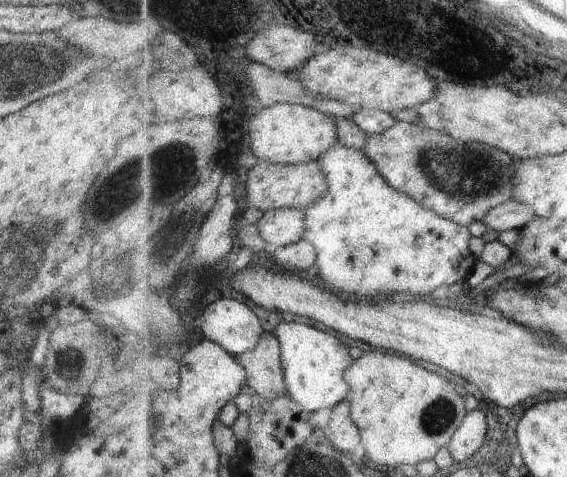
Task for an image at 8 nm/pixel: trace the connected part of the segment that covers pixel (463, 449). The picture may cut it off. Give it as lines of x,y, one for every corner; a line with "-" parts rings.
476,409
469,412
463,425
459,428
457,434
454,435
453,441
449,448
456,461
470,460
477,455
477,452
485,445
487,441
487,415
485,411

